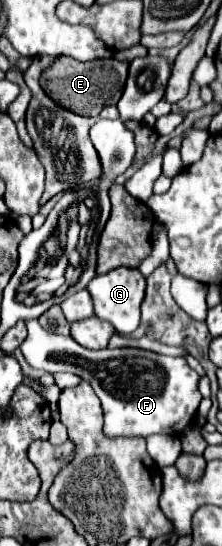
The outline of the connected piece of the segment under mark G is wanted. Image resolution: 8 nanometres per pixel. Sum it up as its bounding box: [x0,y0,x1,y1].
[87,267,145,335]

